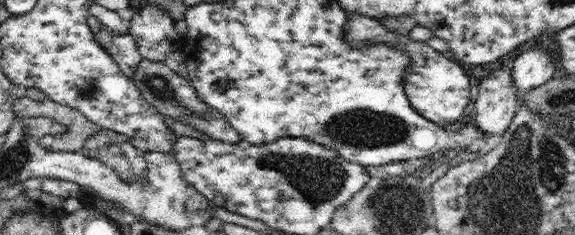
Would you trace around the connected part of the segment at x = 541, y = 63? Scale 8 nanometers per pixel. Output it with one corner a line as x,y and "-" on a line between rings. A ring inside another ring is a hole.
530,47
514,60
511,77
514,85
524,91
538,88
548,83
559,66
544,47

